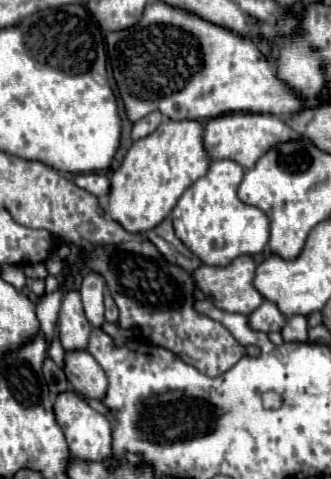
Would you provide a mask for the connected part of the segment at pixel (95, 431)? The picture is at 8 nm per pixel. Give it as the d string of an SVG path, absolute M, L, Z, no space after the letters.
M66 390L64 394L58 394L54 400L54 414L56 414L56 422L62 428L70 454L74 458L80 460L104 460L110 456L110 422L106 420L104 414L100 414L98 410L94 410L86 400L82 400L80 394L76 394L74 390Z

